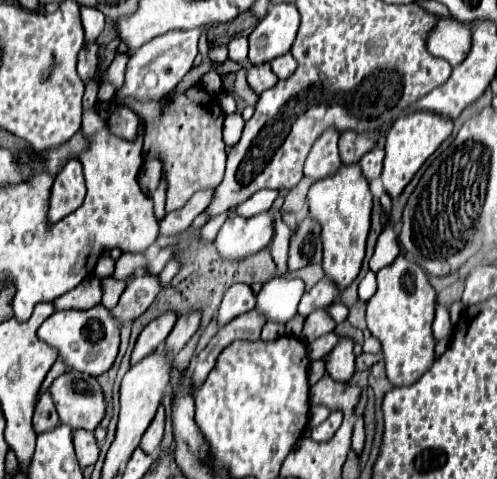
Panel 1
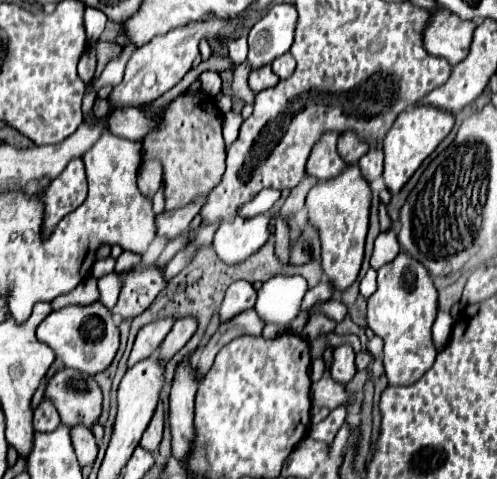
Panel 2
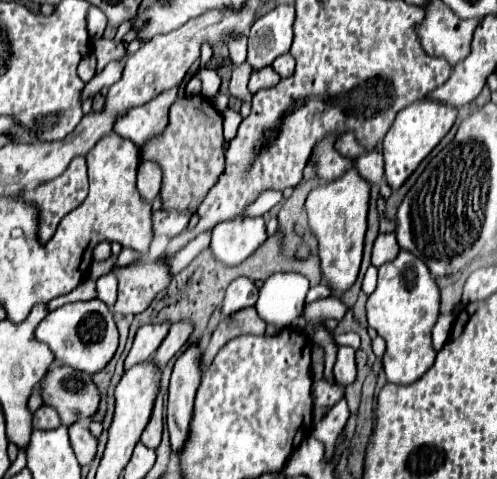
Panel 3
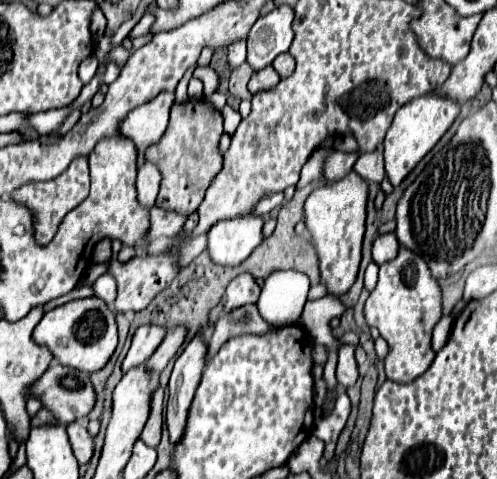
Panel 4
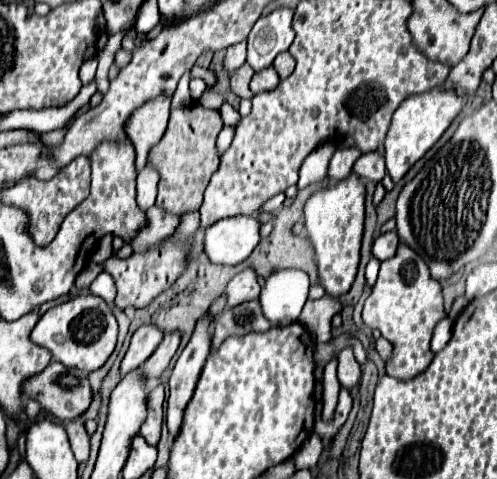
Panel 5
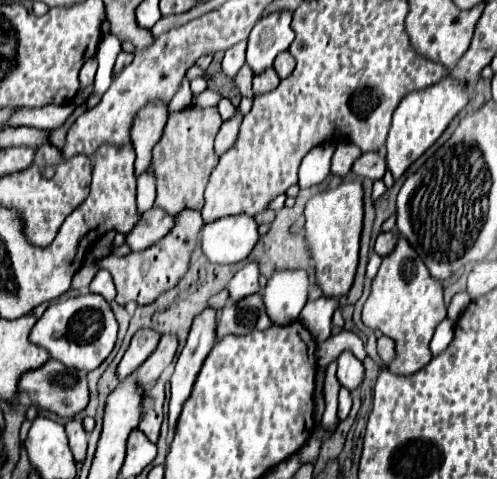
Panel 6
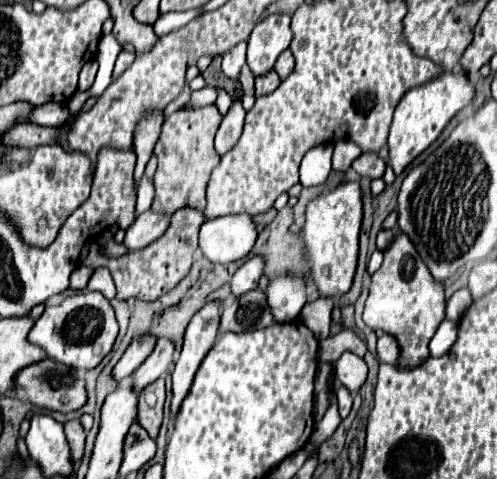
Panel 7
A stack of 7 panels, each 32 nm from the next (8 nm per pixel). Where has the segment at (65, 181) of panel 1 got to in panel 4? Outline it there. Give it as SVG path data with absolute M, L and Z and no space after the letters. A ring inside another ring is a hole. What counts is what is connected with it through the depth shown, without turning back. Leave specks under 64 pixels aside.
M76 158L72 160L72 164L68 166L68 170L64 170L56 180L50 180L50 182L36 182L36 184L26 184L22 188L18 188L10 198L14 202L20 202L20 204L26 204L32 214L34 214L34 230L36 230L36 242L40 242L42 246L46 246L62 218L74 210L86 196L88 196L88 188L90 188L90 176L88 176L88 160L86 158Z

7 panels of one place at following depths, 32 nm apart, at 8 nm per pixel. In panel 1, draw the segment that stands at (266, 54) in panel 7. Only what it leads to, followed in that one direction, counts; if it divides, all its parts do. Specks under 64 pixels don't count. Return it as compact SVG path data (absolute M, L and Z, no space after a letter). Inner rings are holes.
M272 4L264 20L258 22L250 34L250 64L270 62L290 50L300 28L300 14L296 4Z

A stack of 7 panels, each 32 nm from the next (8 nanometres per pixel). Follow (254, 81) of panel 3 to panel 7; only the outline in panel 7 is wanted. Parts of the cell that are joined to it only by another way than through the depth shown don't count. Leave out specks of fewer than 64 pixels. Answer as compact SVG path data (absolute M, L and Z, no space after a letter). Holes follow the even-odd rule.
M272 70L264 76L256 76L256 82L254 82L254 88L256 88L256 96L264 96L264 94L270 94L274 92L276 88L280 86L280 76Z

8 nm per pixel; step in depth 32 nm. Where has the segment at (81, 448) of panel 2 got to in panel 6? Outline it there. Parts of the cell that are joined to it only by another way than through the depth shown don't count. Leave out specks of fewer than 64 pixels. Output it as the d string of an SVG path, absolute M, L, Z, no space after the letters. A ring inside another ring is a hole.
M70 420L66 424L66 434L68 434L70 448L72 448L72 454L74 454L76 462L84 462L86 450L88 450L88 434L86 434L82 422L80 420Z

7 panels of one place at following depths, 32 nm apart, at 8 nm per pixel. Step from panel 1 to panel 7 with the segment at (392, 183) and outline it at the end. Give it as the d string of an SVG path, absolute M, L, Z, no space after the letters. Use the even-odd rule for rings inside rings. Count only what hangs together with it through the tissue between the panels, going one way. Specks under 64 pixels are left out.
M444 72L444 76L432 80L430 84L424 84L420 88L412 88L404 94L400 104L394 110L394 120L390 126L388 136L388 166L394 170L394 174L402 174L404 168L418 158L446 128L446 124L464 108L470 104L474 96L474 84L464 74L458 72Z

